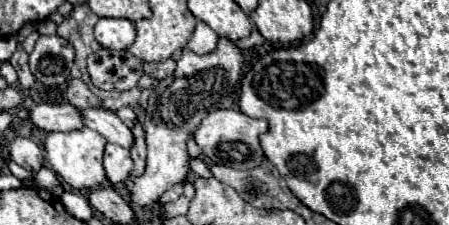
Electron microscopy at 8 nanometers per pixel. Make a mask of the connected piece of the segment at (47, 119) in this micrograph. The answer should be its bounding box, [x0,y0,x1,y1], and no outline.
[31,103,83,131]

